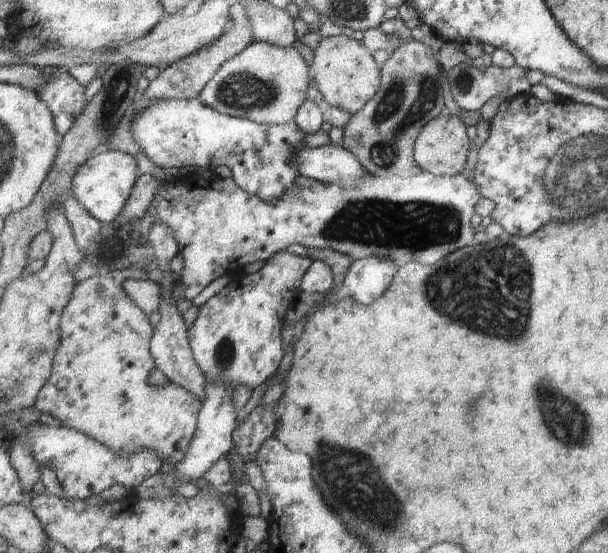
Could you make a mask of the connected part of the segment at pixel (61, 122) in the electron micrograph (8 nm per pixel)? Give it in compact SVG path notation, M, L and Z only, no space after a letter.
M66 67L56 68L53 83L45 85L39 95L52 110L57 130L63 137L74 127L89 101L85 100L86 87L77 83L77 79L68 73Z

